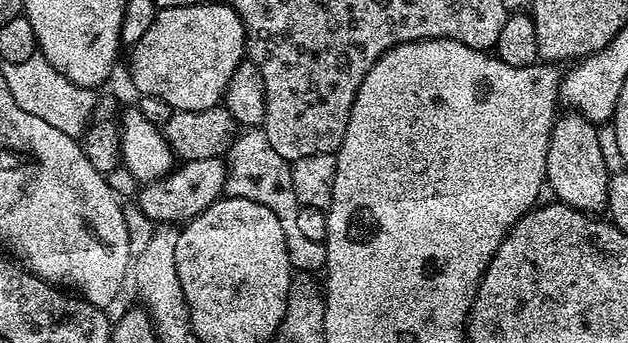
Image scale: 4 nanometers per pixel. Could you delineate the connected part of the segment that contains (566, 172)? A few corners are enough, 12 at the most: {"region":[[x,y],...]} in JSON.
{"region":[[565,111],[553,123],[545,180],[581,213],[608,206],[598,126]]}

